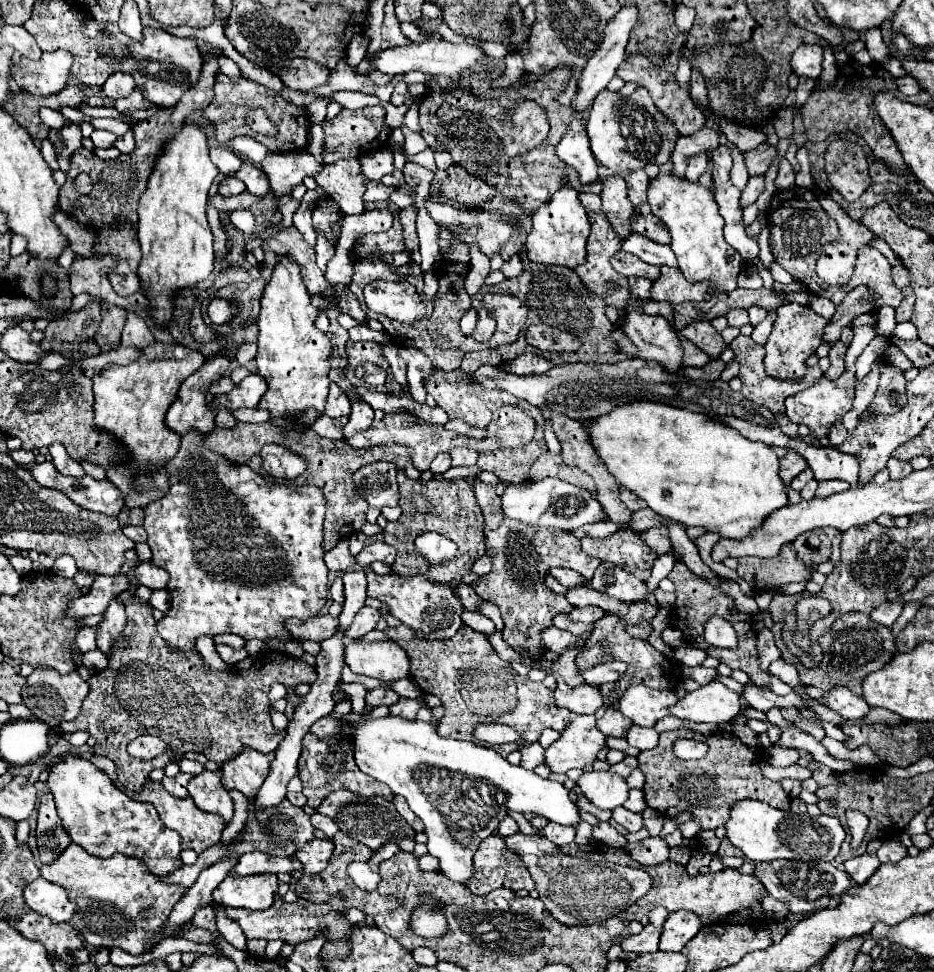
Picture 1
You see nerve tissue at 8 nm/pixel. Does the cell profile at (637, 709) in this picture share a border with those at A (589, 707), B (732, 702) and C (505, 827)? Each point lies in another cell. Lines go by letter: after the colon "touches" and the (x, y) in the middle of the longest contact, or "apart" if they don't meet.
A: apart
B: touches (672, 705)
C: apart

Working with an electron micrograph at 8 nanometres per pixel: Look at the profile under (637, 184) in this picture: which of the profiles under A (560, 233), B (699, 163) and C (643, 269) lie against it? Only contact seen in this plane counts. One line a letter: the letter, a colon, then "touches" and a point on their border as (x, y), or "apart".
A: apart
B: apart
C: apart

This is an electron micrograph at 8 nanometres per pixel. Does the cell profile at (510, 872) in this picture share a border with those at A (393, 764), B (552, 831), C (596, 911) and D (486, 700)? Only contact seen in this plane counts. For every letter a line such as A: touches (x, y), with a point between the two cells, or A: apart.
A: touches (474, 854)
B: apart
C: touches (522, 862)
D: apart

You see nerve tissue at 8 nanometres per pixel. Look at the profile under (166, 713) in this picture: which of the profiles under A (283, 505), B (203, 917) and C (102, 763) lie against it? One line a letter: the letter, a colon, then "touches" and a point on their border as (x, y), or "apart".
A: touches (167, 641)
B: apart
C: touches (115, 766)

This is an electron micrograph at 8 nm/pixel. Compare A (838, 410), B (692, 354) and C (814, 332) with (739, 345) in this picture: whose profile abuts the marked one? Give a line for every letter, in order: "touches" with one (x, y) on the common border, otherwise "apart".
A: touches (794, 394)
B: apart
C: touches (771, 375)

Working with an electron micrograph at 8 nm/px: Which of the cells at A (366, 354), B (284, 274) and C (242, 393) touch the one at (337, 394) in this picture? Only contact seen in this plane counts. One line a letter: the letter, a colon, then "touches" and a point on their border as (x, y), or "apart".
A: apart
B: touches (326, 397)
C: apart

